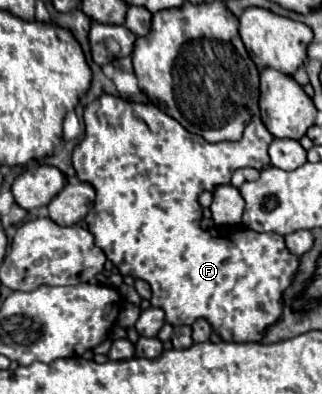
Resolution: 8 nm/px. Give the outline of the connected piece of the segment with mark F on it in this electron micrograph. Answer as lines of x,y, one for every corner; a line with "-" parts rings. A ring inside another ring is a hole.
100,95
86,107
84,123
86,133
74,147
72,161
78,179
96,189
96,203
84,221
104,255
122,275
150,283
150,305
166,313
166,323
176,327
206,319
222,341
260,341
264,329
280,317
282,293
298,269
298,257
286,249
284,237
278,233
258,233
244,225
202,229
202,207
198,203
202,191
228,185
236,169
254,167
262,171
270,165
268,145
274,137
260,117
252,117
240,141
208,143
204,137
186,131
176,119
152,103
132,103
116,95

